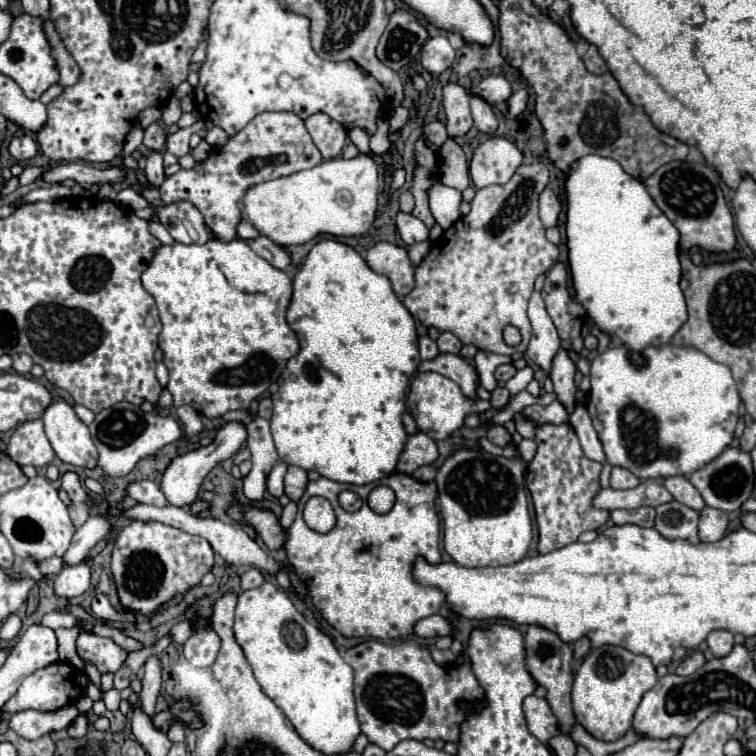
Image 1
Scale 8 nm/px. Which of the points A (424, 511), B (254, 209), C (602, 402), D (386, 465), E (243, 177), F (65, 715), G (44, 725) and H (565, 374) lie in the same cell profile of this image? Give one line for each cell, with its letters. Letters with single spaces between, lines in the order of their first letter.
A
B
C
D
E
F G
H

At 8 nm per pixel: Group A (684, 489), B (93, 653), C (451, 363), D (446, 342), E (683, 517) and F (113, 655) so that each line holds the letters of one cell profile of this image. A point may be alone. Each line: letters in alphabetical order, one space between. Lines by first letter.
A
B F
C
D
E

